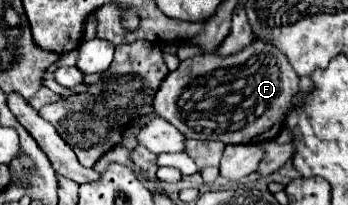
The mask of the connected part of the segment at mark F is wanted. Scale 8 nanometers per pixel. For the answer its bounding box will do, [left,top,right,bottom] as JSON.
[154,38,298,144]

